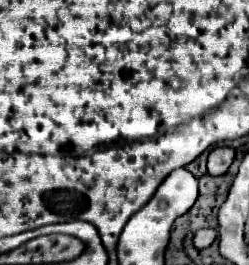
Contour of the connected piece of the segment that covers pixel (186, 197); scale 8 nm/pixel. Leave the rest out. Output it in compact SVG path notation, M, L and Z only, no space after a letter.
M174 169L162 185L156 189L158 197L166 197L166 225L172 225L176 217L186 213L198 197L198 181L186 169Z

